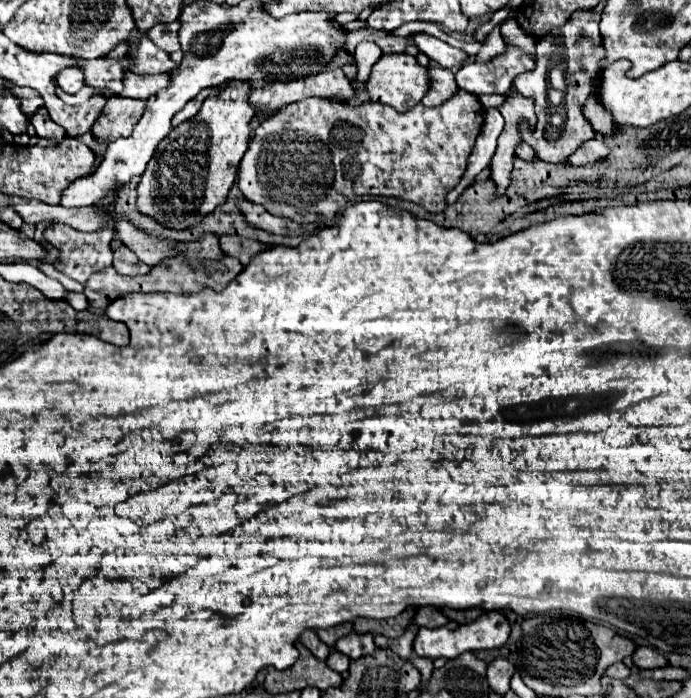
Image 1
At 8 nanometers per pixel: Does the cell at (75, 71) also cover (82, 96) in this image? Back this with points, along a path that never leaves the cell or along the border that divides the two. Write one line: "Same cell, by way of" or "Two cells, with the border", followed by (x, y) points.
Two cells, with the border (56, 78), (57, 83), (61, 86), (63, 91), (71, 95), (75, 95), (76, 93), (78, 93), (86, 84)

